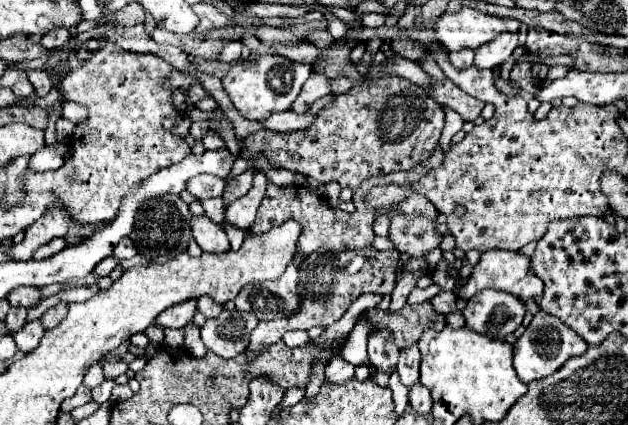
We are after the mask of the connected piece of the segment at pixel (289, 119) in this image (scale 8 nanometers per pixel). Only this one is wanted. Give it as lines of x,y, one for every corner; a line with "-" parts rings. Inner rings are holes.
281,111
281,113
271,113
265,121
261,121
263,127
271,131
299,131
305,129
313,123
313,115
297,115
293,111

